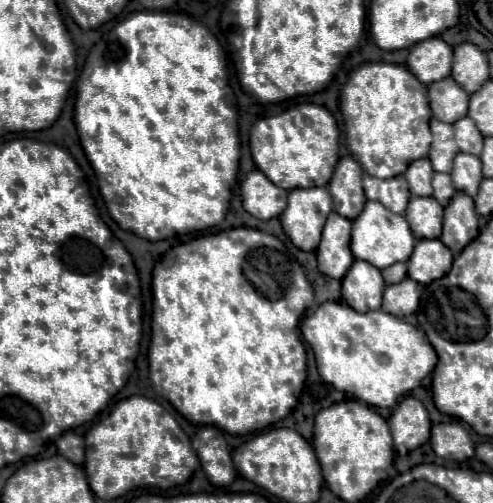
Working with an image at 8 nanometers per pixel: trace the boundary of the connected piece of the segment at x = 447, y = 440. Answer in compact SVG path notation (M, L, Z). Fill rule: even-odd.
M434 424L431 428L431 447L435 454L449 462L465 462L473 458L475 444L463 424Z

